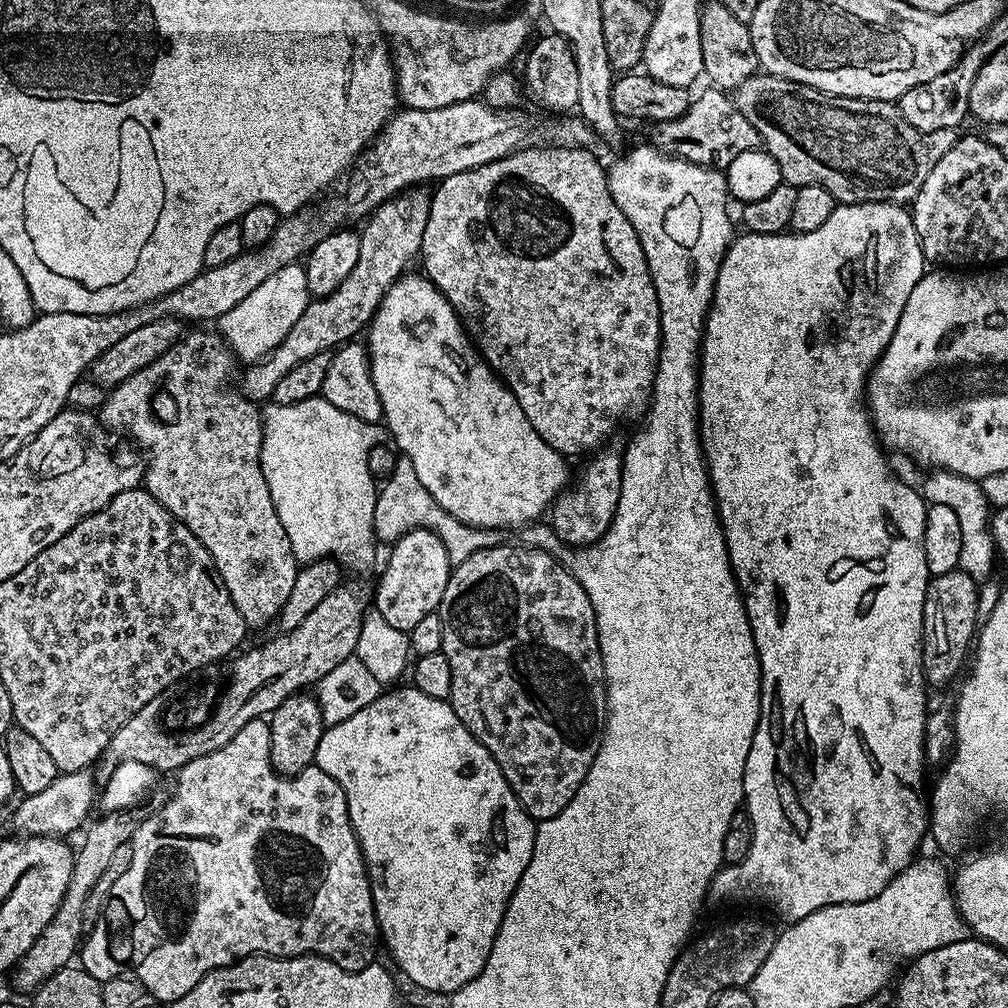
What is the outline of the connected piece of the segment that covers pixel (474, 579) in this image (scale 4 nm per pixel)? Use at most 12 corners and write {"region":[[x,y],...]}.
{"region":[[550,552],[455,565],[454,714],[539,822],[604,741],[594,606]]}

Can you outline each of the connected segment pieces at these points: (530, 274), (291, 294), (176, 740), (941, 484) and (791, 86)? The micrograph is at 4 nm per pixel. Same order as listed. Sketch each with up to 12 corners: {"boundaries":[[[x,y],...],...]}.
{"boundaries":[[[587,148],[431,193],[418,257],[530,426],[650,403],[658,294]],[[304,264],[274,270],[218,331],[239,361],[267,358],[302,318]],[[334,589],[235,657],[212,714],[166,729],[156,696],[100,755],[176,772],[353,657],[364,596]],[[944,469],[920,493],[961,523],[959,571],[993,577],[998,553],[981,483]],[[781,76],[731,98],[794,187],[915,200],[957,129]]]}

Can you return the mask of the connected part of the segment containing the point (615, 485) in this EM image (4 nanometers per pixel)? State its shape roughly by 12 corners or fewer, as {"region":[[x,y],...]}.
{"region":[[601,447],[556,497],[563,544],[596,544],[614,522],[624,457]]}

